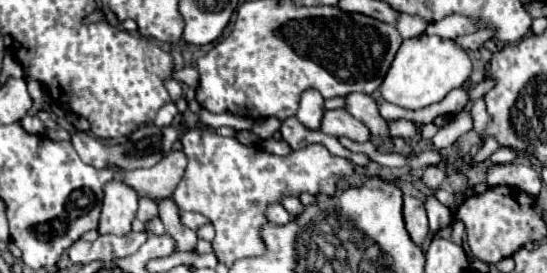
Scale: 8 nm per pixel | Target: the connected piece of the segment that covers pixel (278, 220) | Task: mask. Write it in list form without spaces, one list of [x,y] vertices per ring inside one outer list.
[[[269,204],[269,208],[265,210],[265,216],[269,222],[275,222],[275,224],[283,224],[283,222],[289,222],[289,212],[281,206],[281,204]]]

